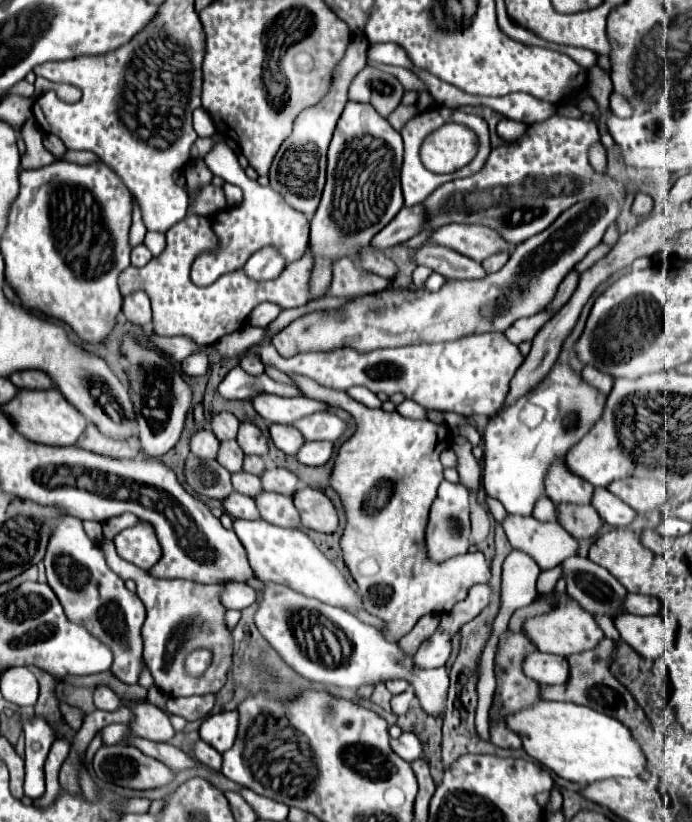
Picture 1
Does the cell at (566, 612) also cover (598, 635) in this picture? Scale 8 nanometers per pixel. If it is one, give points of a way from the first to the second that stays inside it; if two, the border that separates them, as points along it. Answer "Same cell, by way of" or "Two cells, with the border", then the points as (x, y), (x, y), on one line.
Same cell, by way of (590, 628)

